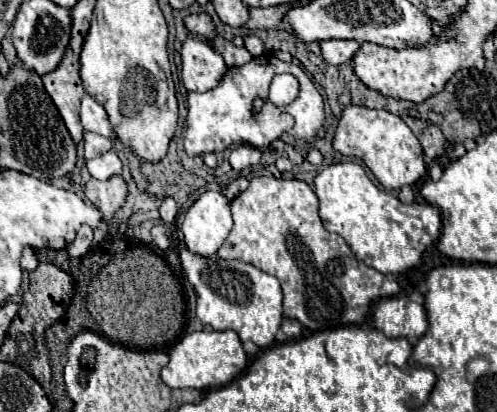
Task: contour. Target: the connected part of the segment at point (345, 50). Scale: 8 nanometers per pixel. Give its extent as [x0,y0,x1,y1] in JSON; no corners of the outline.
[321,39,359,65]

